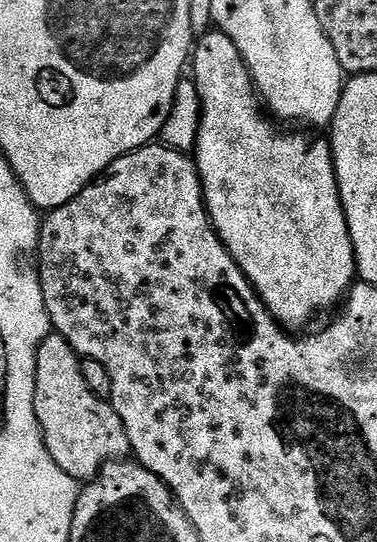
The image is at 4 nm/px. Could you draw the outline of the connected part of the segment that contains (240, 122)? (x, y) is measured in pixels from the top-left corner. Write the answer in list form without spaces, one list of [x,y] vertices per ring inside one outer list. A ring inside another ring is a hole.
[[[212,31],[194,42],[193,69],[195,65],[195,74],[193,74],[193,80],[195,90],[199,96],[201,118],[199,139],[193,150],[193,160],[203,184],[203,202],[207,204],[207,214],[211,216],[211,222],[221,239],[221,243],[225,243],[229,255],[233,255],[233,259],[241,267],[243,274],[251,280],[251,286],[262,297],[263,304],[274,315],[275,320],[288,331],[303,331],[308,328],[306,325],[318,313],[323,313],[326,309],[331,308],[334,310],[351,292],[351,286],[356,284],[357,281],[353,239],[349,235],[349,223],[345,219],[345,211],[341,203],[339,184],[335,174],[335,160],[331,154],[331,142],[327,139],[323,139],[323,141],[307,141],[307,137],[303,133],[275,133],[276,122],[261,108],[260,102],[253,92],[257,85],[256,78],[253,76],[252,70],[251,73],[247,70],[247,61],[243,58],[242,51],[235,46],[235,41],[236,38],[230,33]]]

